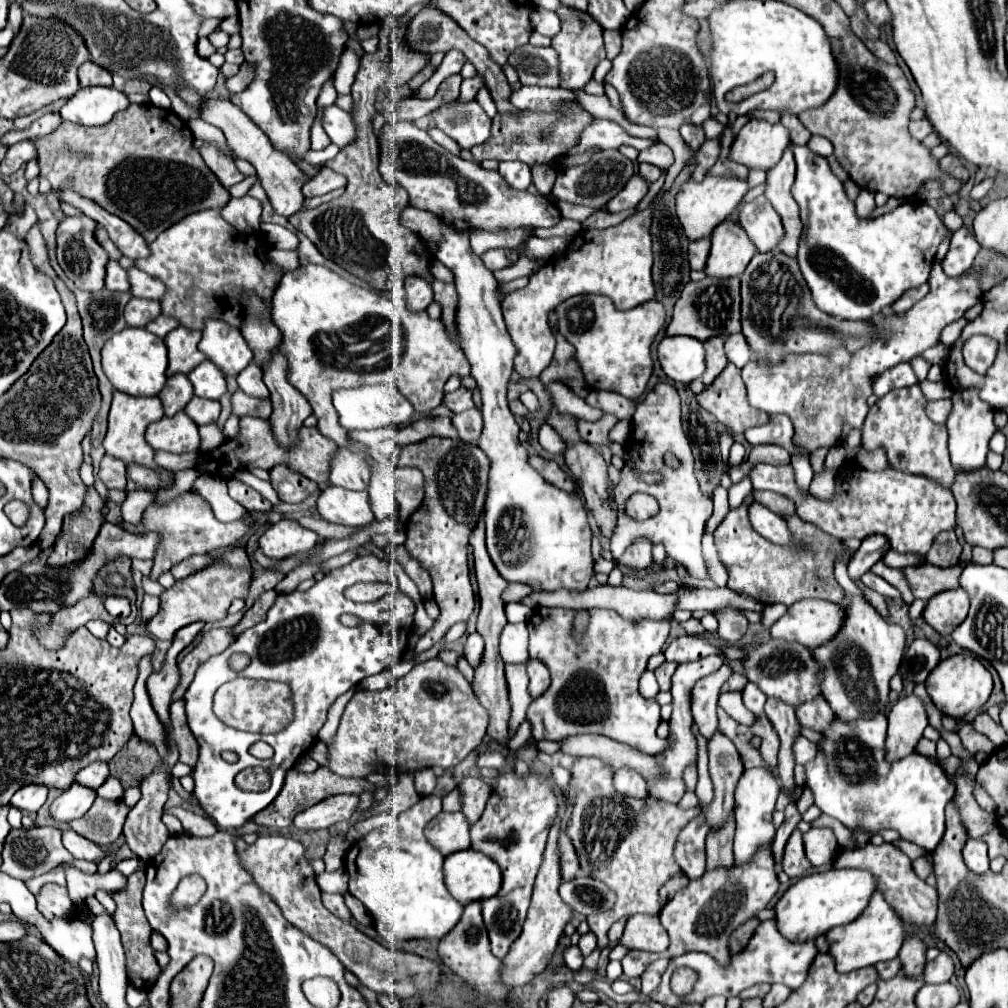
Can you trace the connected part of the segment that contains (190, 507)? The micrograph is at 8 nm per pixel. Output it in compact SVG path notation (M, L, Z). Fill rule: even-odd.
M184 492L178 498L174 498L172 502L166 504L152 504L144 510L142 520L138 524L130 524L130 522L122 522L122 528L132 530L136 534L144 534L144 532L156 532L160 536L160 546L156 548L154 554L154 568L150 578L158 578L162 572L170 570L174 564L178 564L180 560L192 556L192 554L208 554L208 552L222 552L228 548L236 548L242 544L244 536L248 534L250 524L254 522L254 518L250 516L250 512L246 512L240 520L224 524L220 522L210 504L198 496L196 492Z

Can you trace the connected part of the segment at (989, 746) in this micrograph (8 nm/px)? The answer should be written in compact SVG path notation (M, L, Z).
M958 718L956 722L958 722L958 726L960 726L962 742L964 742L964 746L966 746L972 754L976 754L978 750L982 750L982 752L986 752L986 754L992 754L992 752L996 750L996 746L994 746L984 734L972 730L972 722L968 722L968 720L964 720L964 718Z

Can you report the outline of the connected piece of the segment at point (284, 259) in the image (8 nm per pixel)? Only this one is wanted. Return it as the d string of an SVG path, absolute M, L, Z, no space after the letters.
M272 248L268 254L270 254L270 260L278 262L280 266L284 266L286 272L300 266L300 262L298 262L298 250L276 250L276 248Z

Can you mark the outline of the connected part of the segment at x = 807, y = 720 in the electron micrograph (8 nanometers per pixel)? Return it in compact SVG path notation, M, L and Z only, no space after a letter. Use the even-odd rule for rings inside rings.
M816 698L814 702L802 704L796 710L796 718L798 718L800 726L804 726L804 728L824 732L824 730L828 730L828 726L832 726L834 712L830 710L830 706L828 706L828 702L824 698Z

